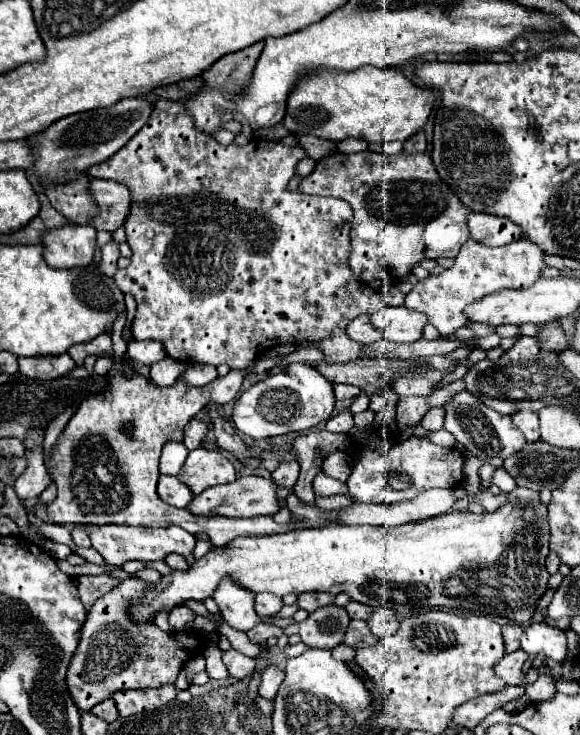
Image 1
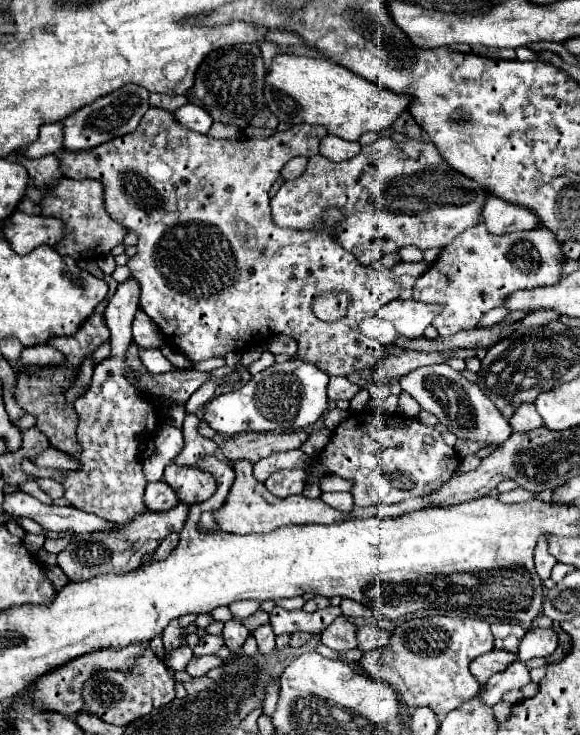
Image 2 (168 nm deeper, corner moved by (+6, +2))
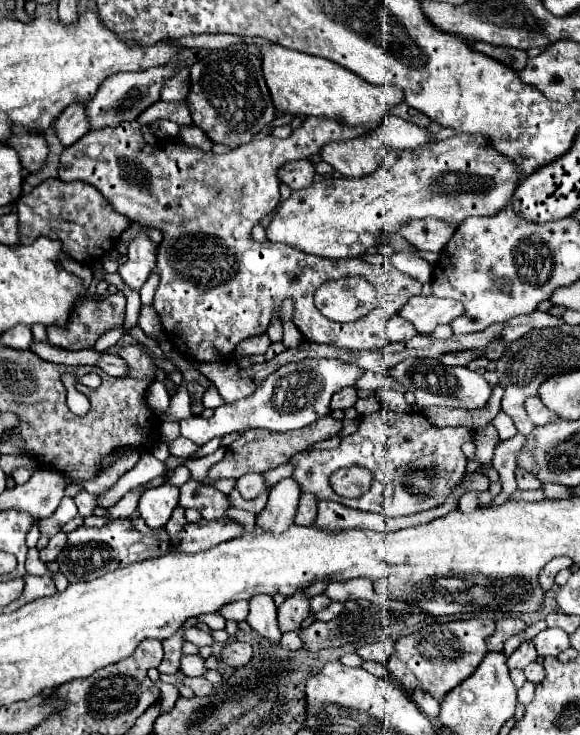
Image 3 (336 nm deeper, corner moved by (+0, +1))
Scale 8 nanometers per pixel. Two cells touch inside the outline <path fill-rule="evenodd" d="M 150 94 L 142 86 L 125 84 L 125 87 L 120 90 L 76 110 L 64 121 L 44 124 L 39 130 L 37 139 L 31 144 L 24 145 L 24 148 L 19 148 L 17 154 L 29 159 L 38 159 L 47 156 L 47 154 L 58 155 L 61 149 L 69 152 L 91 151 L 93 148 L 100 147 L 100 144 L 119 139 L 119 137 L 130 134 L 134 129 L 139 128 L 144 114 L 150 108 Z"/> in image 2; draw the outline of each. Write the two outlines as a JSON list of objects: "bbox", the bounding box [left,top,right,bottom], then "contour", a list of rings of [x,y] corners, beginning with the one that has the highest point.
[{"bbox":[61,84,150,152],"contour":[[[125,84],[125,87],[120,90],[76,110],[62,121],[63,145],[61,149],[69,152],[91,151],[93,148],[100,147],[100,144],[130,134],[134,129],[139,128],[144,114],[148,112],[150,94],[142,86]]]},{"bbox":[17,122,63,159],"contour":[[[52,122],[44,124],[39,130],[39,136],[31,144],[19,148],[17,154],[28,157],[29,159],[38,159],[47,154],[58,155],[63,145],[63,125],[61,122]]]}]

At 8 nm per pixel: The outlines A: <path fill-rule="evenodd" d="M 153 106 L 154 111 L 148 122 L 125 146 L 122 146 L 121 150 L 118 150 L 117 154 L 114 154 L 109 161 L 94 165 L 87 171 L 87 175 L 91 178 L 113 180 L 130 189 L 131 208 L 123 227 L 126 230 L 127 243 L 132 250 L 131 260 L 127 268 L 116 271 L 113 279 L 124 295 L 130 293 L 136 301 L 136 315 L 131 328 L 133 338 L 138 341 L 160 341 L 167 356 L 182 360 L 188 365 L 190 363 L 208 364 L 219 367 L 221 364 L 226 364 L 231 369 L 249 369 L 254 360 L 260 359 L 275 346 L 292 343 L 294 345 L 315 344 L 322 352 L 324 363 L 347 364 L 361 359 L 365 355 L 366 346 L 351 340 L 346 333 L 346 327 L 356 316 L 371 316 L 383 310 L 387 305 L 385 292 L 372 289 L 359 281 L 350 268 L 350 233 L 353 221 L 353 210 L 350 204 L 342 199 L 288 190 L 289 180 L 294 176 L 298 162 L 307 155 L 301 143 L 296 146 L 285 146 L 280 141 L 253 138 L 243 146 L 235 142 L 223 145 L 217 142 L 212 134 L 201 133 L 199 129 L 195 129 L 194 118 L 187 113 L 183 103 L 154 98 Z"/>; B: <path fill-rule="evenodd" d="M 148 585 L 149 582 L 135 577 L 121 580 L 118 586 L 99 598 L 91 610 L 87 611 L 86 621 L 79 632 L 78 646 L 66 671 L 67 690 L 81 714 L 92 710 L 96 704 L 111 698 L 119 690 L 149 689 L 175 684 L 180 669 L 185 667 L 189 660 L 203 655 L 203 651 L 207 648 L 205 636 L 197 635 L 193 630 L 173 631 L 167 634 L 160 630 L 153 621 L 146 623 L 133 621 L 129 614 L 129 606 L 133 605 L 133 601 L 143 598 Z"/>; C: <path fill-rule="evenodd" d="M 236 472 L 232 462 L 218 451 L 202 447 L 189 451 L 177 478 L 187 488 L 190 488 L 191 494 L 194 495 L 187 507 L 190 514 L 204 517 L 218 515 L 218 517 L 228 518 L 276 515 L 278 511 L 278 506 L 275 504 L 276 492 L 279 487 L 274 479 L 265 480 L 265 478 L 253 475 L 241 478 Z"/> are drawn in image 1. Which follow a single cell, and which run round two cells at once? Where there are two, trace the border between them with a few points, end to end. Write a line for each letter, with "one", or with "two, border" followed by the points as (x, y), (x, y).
A: one
B: one
C: two, border (238, 476), (227, 483), (211, 485), (194, 495)

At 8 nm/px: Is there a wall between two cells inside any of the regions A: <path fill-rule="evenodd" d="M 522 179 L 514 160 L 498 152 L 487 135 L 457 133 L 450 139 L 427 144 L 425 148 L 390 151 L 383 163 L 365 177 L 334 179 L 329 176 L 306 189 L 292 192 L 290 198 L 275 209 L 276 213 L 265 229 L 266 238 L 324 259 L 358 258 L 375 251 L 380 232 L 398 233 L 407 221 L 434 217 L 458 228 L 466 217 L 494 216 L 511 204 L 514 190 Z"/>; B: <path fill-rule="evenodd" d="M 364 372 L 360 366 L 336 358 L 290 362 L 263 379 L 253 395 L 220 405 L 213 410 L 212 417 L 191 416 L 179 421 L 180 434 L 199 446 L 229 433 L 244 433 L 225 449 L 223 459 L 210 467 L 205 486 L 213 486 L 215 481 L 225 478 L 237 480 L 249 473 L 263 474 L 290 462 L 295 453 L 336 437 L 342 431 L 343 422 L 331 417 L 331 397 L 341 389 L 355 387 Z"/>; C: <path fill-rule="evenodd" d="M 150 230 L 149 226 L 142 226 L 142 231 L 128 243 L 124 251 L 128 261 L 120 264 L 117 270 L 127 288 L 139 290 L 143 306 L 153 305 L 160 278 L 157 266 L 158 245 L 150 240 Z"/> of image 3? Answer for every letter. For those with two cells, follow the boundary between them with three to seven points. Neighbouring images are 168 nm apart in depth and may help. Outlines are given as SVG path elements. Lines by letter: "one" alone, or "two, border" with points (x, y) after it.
A: one
B: two, border (330, 414), (324, 414), (314, 422), (292, 430), (272, 431), (257, 427), (243, 432)
C: two, border (156, 266), (150, 271), (144, 283), (138, 289)

